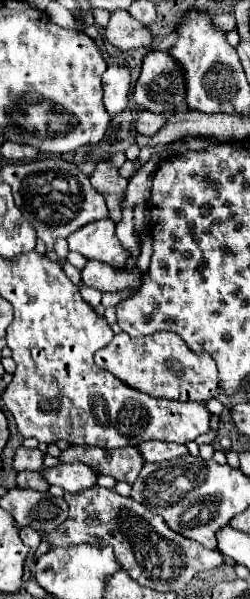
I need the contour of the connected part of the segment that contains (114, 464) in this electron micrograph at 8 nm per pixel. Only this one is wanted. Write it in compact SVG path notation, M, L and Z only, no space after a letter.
M70 445L66 451L60 455L60 463L86 463L94 467L102 475L110 475L116 481L126 481L134 483L144 459L142 453L136 447L122 447L122 449L102 449L102 447L78 447Z

